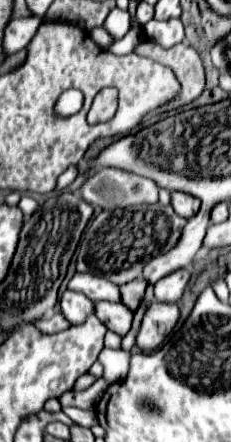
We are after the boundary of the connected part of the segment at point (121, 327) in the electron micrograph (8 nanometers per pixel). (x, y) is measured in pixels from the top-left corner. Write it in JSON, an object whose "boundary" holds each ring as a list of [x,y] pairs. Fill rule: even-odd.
{"boundary":[[[97,302],[93,314],[111,332],[117,332],[121,336],[125,336],[125,332],[129,332],[131,322],[133,322],[133,312],[129,308],[125,308],[121,302],[117,302],[117,304],[113,304],[113,302]]]}

